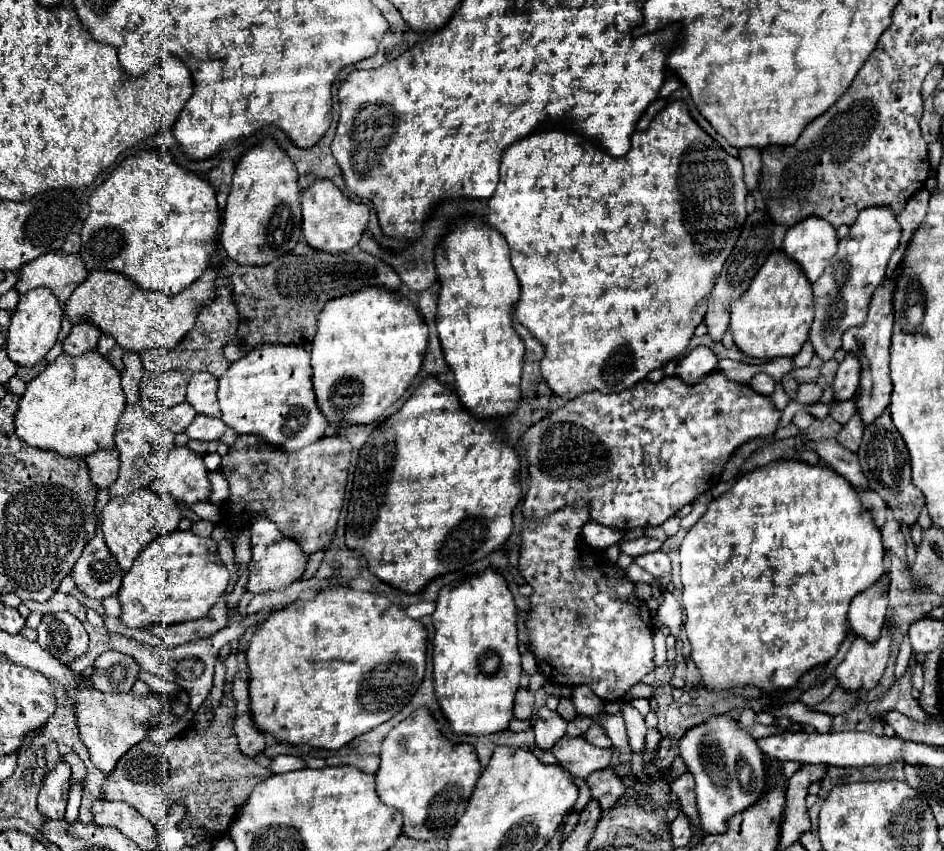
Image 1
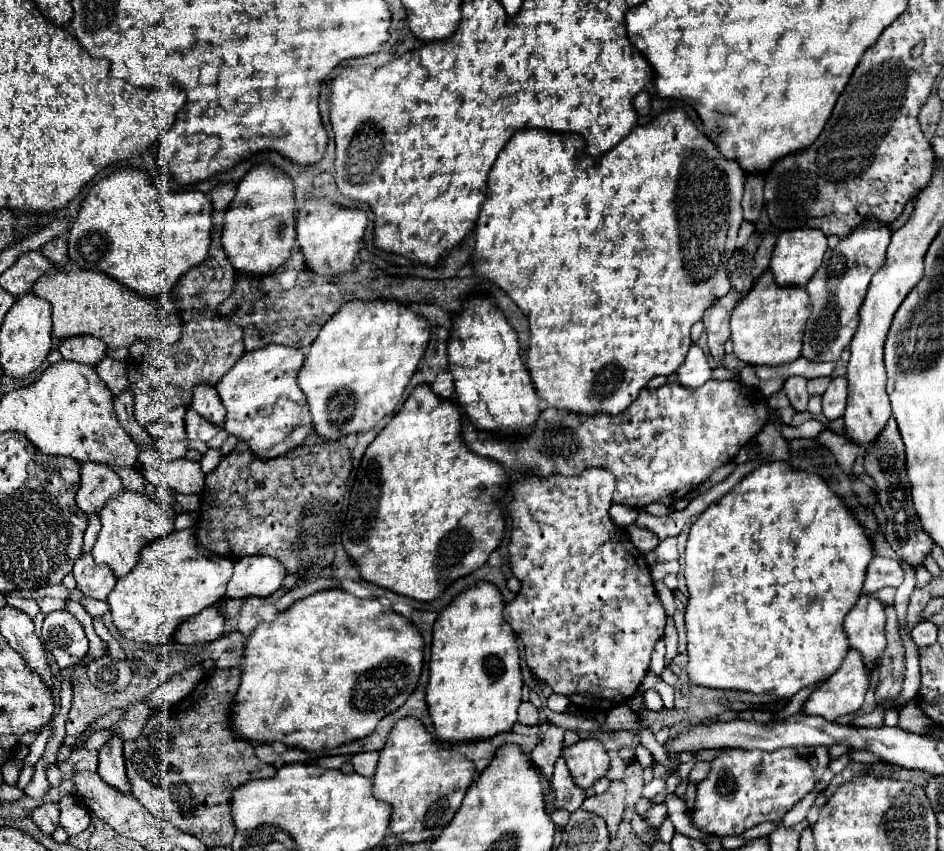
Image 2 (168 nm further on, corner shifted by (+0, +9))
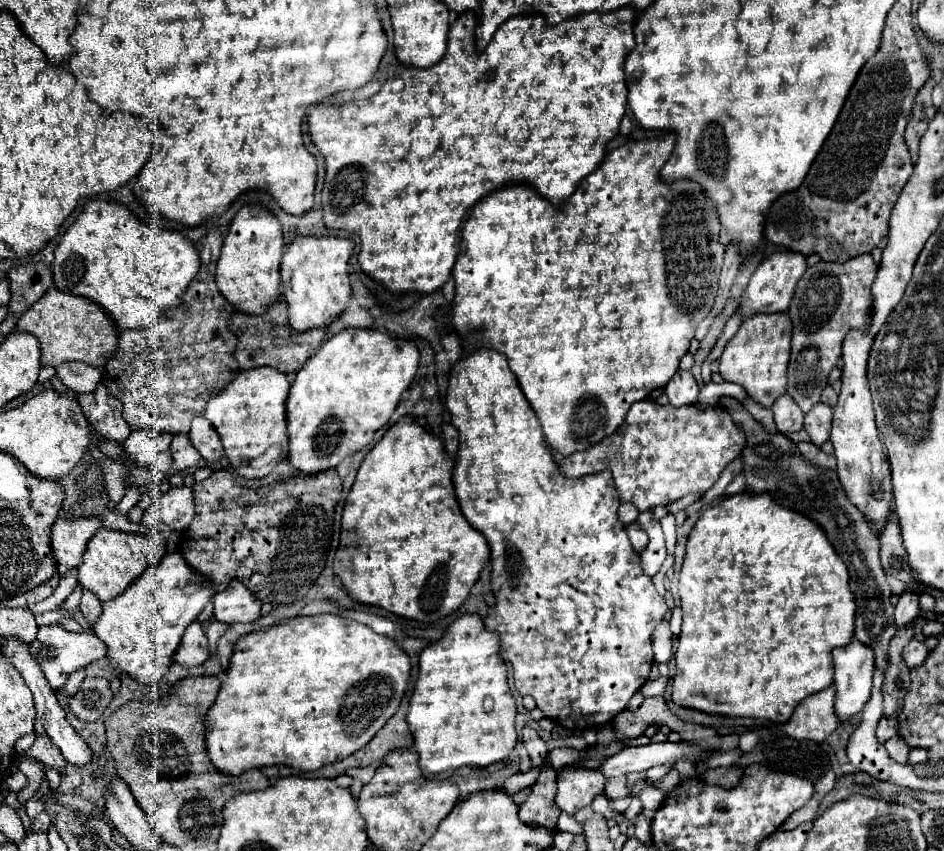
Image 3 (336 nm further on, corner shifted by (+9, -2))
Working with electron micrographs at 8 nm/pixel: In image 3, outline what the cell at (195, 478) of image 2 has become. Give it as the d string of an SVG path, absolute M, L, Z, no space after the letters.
M187 486L171 488L161 498L161 522L173 530L187 530L195 516L193 490Z

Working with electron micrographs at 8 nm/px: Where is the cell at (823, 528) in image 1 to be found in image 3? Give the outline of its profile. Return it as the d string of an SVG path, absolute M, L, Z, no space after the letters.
M735 494L719 502L717 506L707 508L701 518L697 520L689 542L685 562L679 574L679 596L681 596L681 610L683 610L683 628L679 634L679 646L675 652L677 672L671 686L671 700L677 706L693 708L707 714L719 714L729 718L765 718L771 722L787 722L795 710L795 706L811 694L821 692L823 688L831 686L833 682L833 658L831 650L837 646L847 646L854 636L856 600L849 588L849 574L843 560L835 554L833 546L827 542L827 536L819 526L793 510L787 510L771 500L769 494L749 496L749 494Z

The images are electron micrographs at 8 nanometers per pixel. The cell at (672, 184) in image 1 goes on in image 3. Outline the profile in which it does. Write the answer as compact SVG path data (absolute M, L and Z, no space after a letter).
M665 134L663 138L657 138L657 140L627 142L619 146L617 150L609 152L605 160L599 164L599 168L589 176L593 180L585 178L585 182L563 204L561 210L551 206L531 186L517 184L517 186L495 190L471 210L461 230L461 236L463 236L461 248L453 266L453 280L455 280L455 300L451 308L453 328L457 334L463 336L461 344L465 352L473 352L477 348L495 348L507 356L509 366L513 374L517 376L525 398L529 400L531 408L535 410L541 422L547 444L561 456L587 450L595 446L599 440L611 436L625 422L625 416L631 404L647 398L651 390L663 388L679 370L681 358L689 352L689 344L695 336L697 324L711 312L717 286L719 286L723 254L725 254L725 248L719 242L719 218L715 214L713 202L701 192L697 182L679 180L673 184L665 184L659 178L659 170L669 160L673 148L675 148L675 134Z

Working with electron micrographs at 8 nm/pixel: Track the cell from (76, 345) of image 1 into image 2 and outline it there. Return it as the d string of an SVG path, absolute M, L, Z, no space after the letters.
M76 335L76 339L64 339L58 347L64 359L96 365L106 355L104 343L100 339L88 339L86 335Z

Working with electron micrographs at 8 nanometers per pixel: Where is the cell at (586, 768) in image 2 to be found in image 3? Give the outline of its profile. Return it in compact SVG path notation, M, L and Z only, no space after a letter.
M563 768L557 778L557 796L555 802L561 812L575 814L577 810L591 806L597 794L603 794L605 776L599 770L583 770L583 768Z

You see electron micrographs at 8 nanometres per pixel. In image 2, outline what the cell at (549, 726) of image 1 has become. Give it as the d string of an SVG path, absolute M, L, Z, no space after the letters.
M554 723L546 725L548 729L544 729L544 739L532 749L532 761L536 767L540 767L542 775L550 781L552 779L552 771L554 771L554 761L560 757L560 749L562 749L562 741L564 741L564 729L560 729Z

